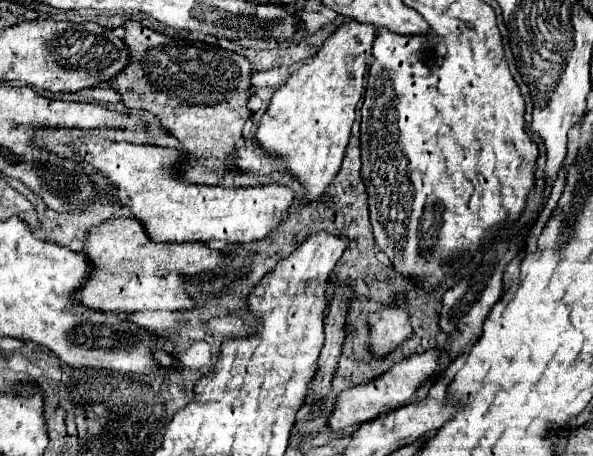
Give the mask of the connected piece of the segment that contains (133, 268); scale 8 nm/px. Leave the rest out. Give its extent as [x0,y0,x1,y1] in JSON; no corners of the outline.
[76,217,230,313]

